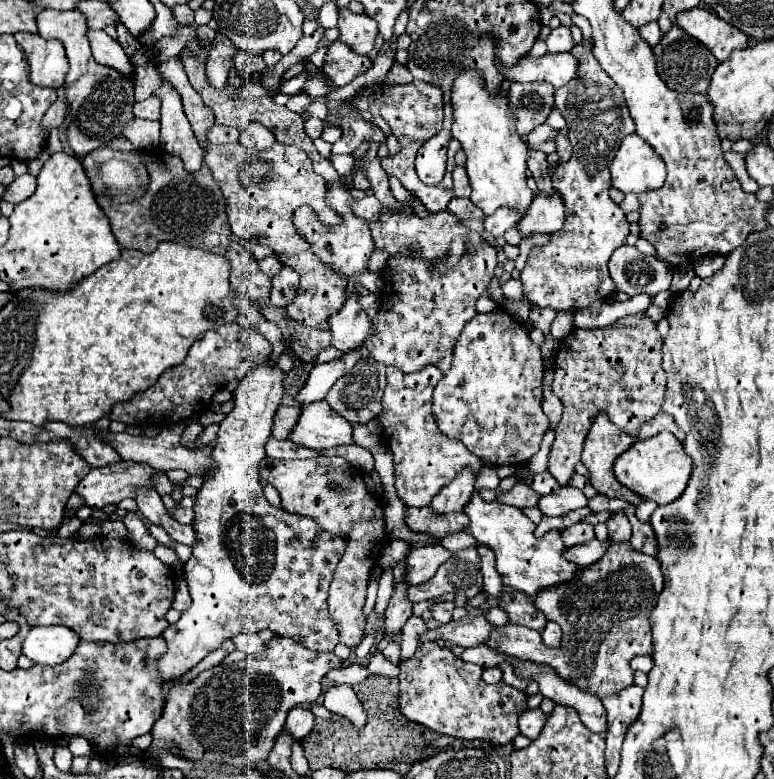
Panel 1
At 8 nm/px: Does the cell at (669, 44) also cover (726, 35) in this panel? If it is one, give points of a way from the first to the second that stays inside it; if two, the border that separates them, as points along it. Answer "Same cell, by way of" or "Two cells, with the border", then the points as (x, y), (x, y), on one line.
Two cells, with the border (676, 25), (679, 25), (689, 36), (692, 36), (693, 38), (696, 38), (699, 42), (702, 42), (720, 63)

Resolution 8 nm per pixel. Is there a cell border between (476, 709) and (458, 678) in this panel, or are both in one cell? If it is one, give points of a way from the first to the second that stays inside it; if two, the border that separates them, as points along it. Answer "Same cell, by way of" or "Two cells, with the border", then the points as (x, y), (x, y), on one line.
Same cell, by way of (466, 694)

